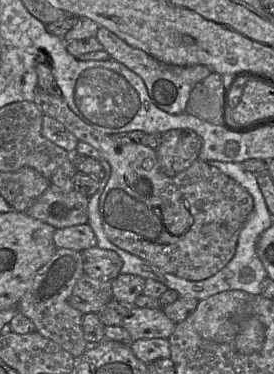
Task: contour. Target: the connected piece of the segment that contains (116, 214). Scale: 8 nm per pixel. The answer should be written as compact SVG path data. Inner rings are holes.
M38 86L34 102L45 115L62 123L79 141L96 148L110 164L111 175L100 197L99 210L104 232L114 245L163 272L188 281L201 281L215 275L234 257L240 232L254 209L252 195L236 181L201 159L169 177L160 170L155 149L137 142L118 142L110 134L92 128L70 109L62 96L49 94ZM184 209L193 217L193 223L184 233L172 235L166 219L174 213L184 214Z

